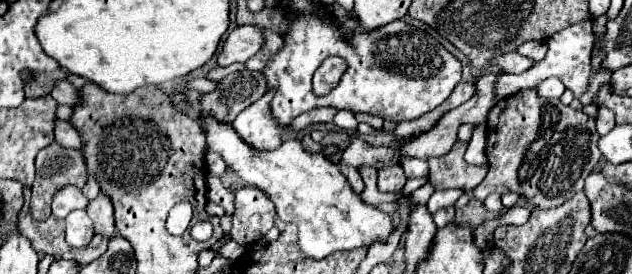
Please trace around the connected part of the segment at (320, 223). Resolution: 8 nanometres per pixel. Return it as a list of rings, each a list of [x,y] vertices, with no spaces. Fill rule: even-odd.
[[[205,118],[205,122],[209,124],[205,134],[207,148],[221,154],[225,164],[245,180],[245,184],[267,192],[283,222],[297,224],[299,246],[307,256],[325,258],[333,252],[371,246],[377,240],[387,242],[389,234],[395,230],[389,214],[365,204],[335,164],[327,162],[321,154],[305,152],[301,142],[287,140],[273,152],[257,152],[235,134],[231,124],[221,124],[213,118]]]

